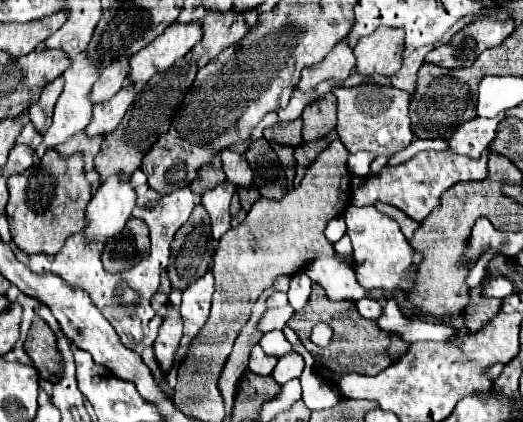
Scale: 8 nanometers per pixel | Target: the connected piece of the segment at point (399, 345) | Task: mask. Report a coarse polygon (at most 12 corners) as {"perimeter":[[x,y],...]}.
{"perimeter":[[391,336],[387,352],[393,360],[407,352],[407,342]]}

